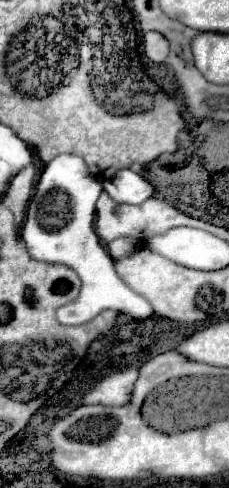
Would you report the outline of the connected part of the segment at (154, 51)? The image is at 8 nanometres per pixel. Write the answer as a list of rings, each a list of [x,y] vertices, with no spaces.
[[[160,32],[144,34],[144,52],[152,62],[164,62],[168,56],[168,40],[160,36]]]

